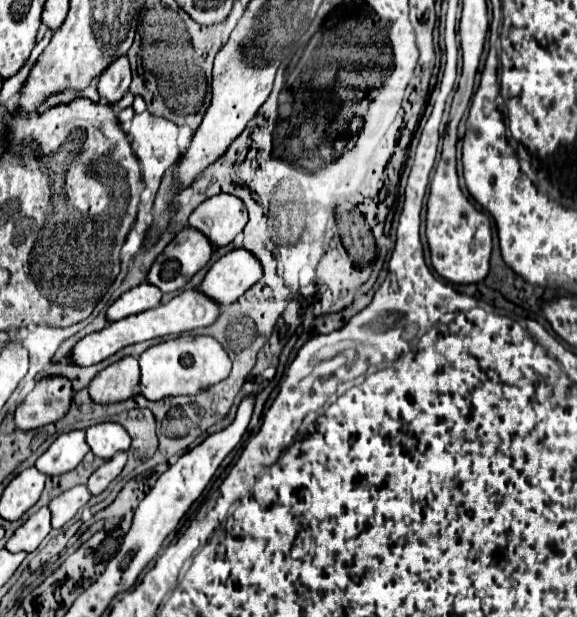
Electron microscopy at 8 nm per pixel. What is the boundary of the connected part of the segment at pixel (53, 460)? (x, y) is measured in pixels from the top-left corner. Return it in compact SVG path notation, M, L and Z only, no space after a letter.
M72 430L58 436L52 446L36 460L36 468L46 476L58 476L74 470L90 452L84 430Z

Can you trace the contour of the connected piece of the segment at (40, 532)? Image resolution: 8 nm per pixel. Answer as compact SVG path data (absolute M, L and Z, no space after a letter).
M40 508L36 514L32 514L6 542L6 550L10 552L34 552L40 542L50 532L50 510Z

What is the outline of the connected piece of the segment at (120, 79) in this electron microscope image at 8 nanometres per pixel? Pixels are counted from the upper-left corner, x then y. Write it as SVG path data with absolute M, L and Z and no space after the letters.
M122 56L104 70L104 74L98 78L98 94L100 100L106 104L116 104L122 100L122 96L128 92L130 86L130 64L128 58Z

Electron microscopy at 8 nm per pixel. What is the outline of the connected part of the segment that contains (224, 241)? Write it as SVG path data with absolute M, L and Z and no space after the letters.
M232 194L208 198L190 216L190 226L200 230L214 246L228 246L244 230L246 222L246 206Z

